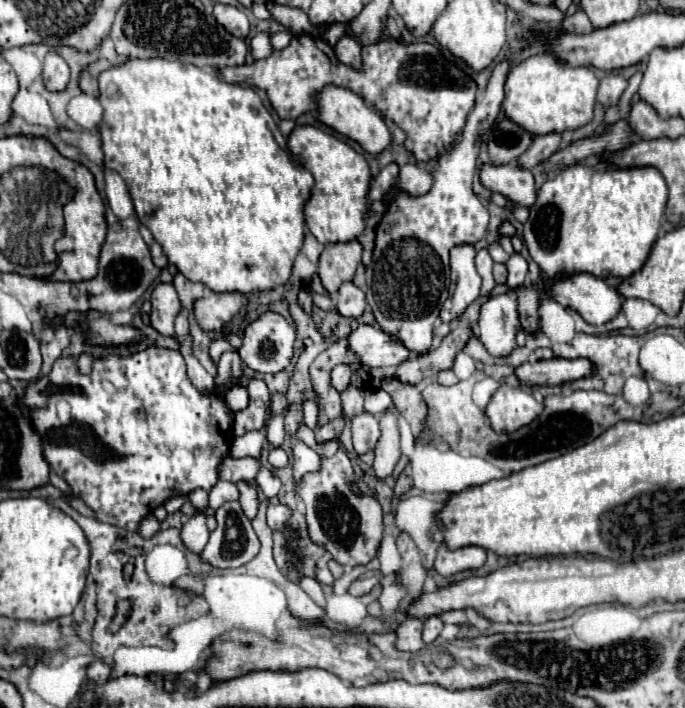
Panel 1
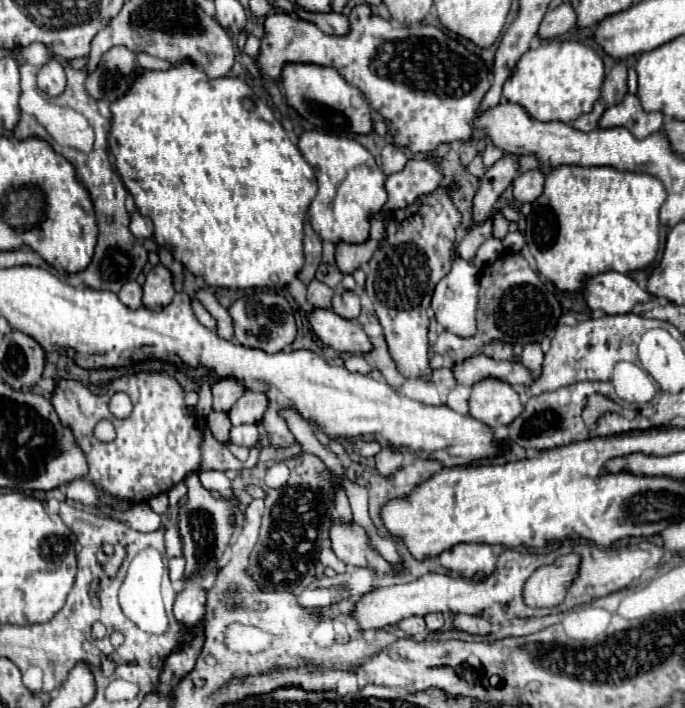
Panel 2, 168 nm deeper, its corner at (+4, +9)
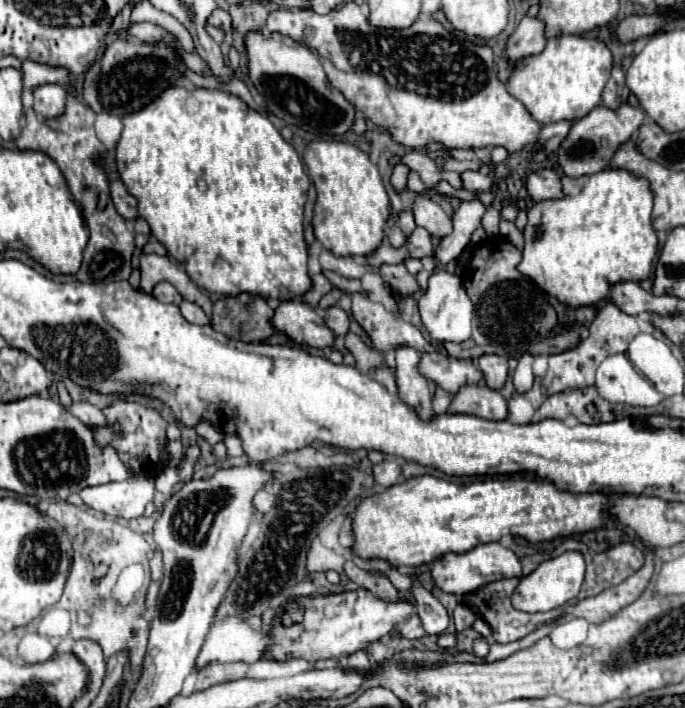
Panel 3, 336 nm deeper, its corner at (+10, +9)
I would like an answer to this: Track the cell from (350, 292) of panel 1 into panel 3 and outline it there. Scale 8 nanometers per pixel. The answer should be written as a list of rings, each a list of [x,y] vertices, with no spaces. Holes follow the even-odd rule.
[[[338,305],[334,307],[328,307],[326,309],[326,325],[338,335],[338,337],[344,337],[348,333],[348,325],[350,325],[350,319],[346,315],[344,309],[340,309]]]

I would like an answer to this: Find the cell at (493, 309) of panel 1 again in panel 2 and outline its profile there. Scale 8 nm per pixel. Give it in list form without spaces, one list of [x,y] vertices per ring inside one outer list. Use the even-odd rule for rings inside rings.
[[[494,341],[494,343],[486,345],[486,347],[482,349],[482,353],[488,355],[488,357],[492,357],[492,359],[500,359],[500,361],[514,357],[514,355],[512,355],[512,345],[510,345],[510,343],[500,343],[500,341]]]

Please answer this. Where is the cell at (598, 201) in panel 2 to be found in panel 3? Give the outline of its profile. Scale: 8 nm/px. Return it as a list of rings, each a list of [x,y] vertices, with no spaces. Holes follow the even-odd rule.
[[[602,169],[594,175],[582,175],[576,179],[562,175],[560,181],[564,193],[562,199],[540,201],[528,209],[528,223],[524,227],[526,245],[518,271],[570,307],[594,305],[606,299],[614,283],[646,279],[658,251],[658,239],[650,217],[654,195],[648,179],[626,169]]]

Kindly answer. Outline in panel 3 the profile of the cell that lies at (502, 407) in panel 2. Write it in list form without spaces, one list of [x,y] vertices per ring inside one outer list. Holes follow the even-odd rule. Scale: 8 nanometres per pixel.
[[[466,385],[456,395],[448,409],[450,413],[466,413],[466,415],[478,415],[482,419],[500,421],[508,415],[506,399],[496,391],[484,385]]]

